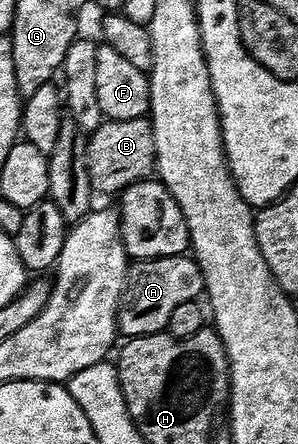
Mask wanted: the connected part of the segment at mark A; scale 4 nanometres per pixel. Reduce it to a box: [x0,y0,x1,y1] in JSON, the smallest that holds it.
[116,256,204,338]

